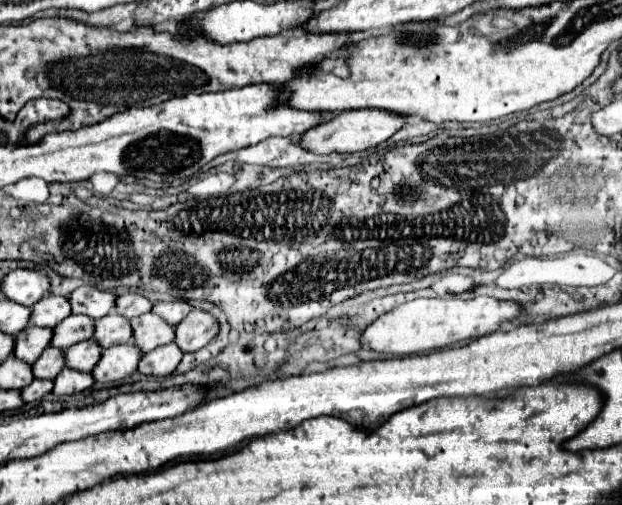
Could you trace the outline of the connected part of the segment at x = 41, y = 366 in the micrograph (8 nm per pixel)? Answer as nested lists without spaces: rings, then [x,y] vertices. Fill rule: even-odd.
[[[47,347],[43,355],[33,363],[33,373],[39,379],[55,379],[63,367],[65,367],[63,351],[55,347]]]

